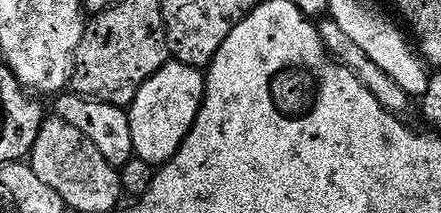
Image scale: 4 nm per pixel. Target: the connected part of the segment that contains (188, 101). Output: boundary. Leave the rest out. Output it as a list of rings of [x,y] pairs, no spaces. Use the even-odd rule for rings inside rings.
[[[170,60],[139,88],[127,113],[131,124],[133,152],[138,159],[160,168],[179,152],[183,140],[191,132],[205,101],[205,74],[198,67]]]

